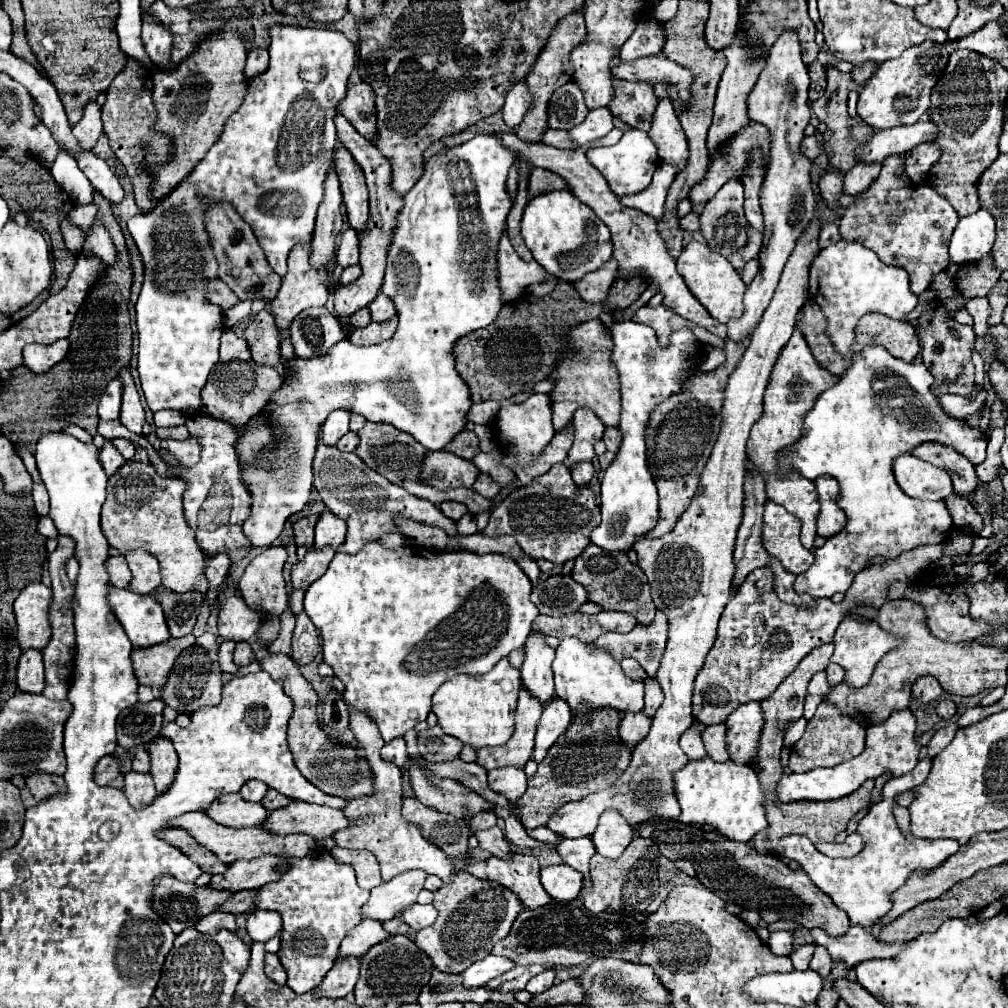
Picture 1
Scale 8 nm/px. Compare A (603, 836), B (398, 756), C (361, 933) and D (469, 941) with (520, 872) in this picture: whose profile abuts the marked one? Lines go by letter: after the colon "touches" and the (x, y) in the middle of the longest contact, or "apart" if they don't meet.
A: apart
B: apart
C: apart
D: touches (509, 890)

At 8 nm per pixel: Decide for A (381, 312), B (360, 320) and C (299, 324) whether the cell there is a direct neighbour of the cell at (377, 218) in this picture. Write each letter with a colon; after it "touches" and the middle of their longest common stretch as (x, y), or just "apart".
A: touches (374, 298)
B: touches (354, 313)
C: touches (341, 327)

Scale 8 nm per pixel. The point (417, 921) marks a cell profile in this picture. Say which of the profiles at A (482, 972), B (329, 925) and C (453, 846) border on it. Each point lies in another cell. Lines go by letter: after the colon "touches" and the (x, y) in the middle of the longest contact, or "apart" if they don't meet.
A: apart
B: apart
C: apart

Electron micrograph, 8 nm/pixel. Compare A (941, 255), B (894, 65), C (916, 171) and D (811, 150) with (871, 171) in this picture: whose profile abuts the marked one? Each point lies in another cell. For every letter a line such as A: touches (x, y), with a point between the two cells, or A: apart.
A: touches (872, 182)
B: apart
C: apart
D: apart

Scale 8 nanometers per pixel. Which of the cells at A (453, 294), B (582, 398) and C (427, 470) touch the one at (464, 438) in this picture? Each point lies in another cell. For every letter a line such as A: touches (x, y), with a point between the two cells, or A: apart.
A: touches (459, 433)
B: apart
C: touches (457, 455)

